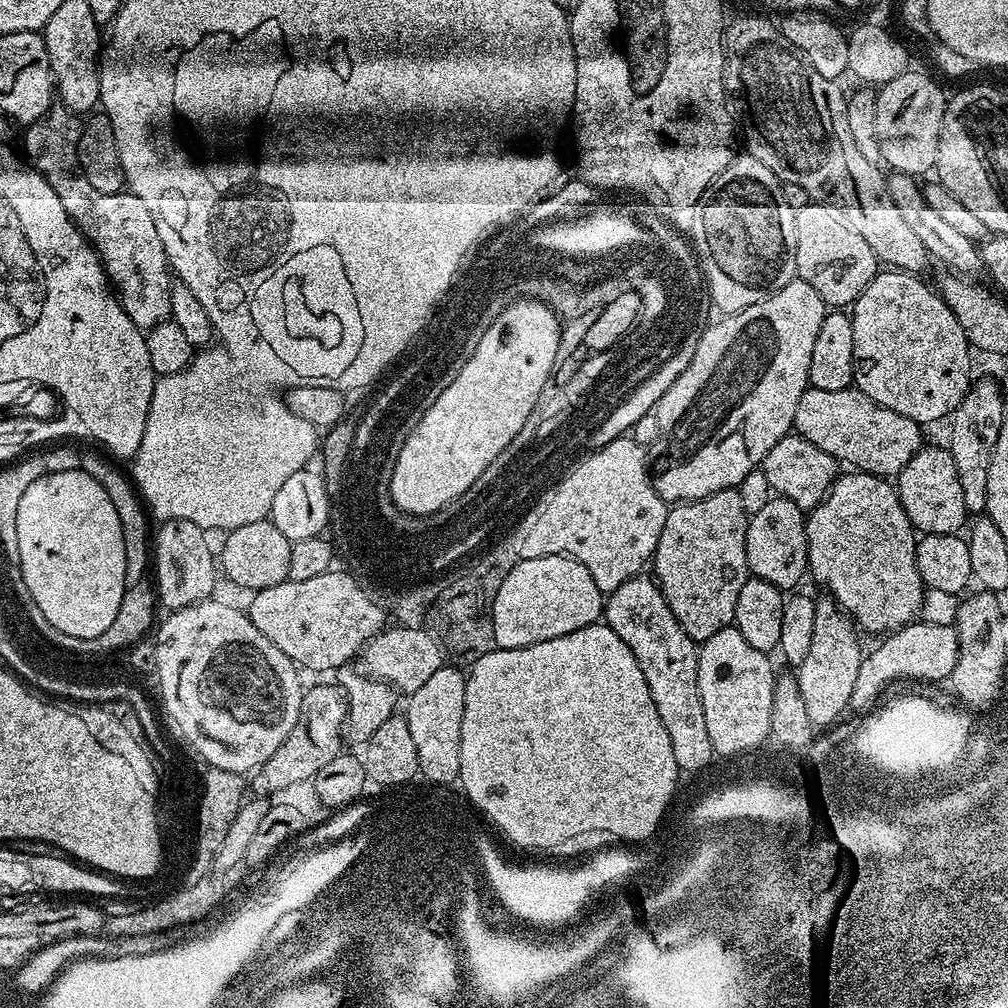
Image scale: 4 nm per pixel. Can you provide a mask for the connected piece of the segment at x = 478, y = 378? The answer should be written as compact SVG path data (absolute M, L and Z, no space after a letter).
M517 298L504 309L503 315L494 319L493 325L482 334L482 340L478 343L477 350L474 351L474 354L470 354L469 360L462 366L462 370L458 376L450 382L450 386L446 386L437 400L429 406L423 414L421 421L418 422L417 428L406 438L401 453L398 454L392 476L391 500L393 505L395 505L401 513L407 514L407 512L409 512L407 515L412 518L425 518L432 513L440 512L449 505L457 503L457 500L463 492L466 491L476 479L483 477L488 469L493 467L496 461L500 459L502 450L505 450L506 447L511 444L511 440L522 430L523 424L530 418L530 414L535 409L543 387L546 386L547 380L550 379L553 369L556 368L558 364L556 355L560 352L560 320L555 315L557 315L557 313L549 308L542 299Z

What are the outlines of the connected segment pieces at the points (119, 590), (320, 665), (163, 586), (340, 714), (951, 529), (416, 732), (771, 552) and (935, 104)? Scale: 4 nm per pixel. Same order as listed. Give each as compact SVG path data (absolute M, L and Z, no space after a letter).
M80 469L64 470L61 473L46 474L45 477L38 478L32 485L28 486L26 492L22 494L20 504L20 544L22 576L25 578L27 589L30 590L31 597L38 604L38 613L42 617L44 624L49 629L61 632L62 634L74 634L74 638L98 638L98 634L103 634L110 627L110 622L114 622L118 614L118 606L122 606L124 597L126 578L126 553L123 549L122 525L118 520L118 513L114 508L114 503L110 500L108 488L100 484L90 474L81 472Z
M329 570L318 574L318 578L305 580L283 580L278 586L261 588L255 593L252 605L246 608L248 617L282 650L282 654L294 661L301 669L309 668L312 672L332 672L343 664L348 664L352 659L357 659L363 653L364 645L369 644L379 632L386 627L384 612L368 597L368 592L355 580L353 573L348 570L336 572Z
M165 520L154 532L154 587L158 600L165 609L175 610L207 600L216 588L218 560L214 548L208 545L209 533L194 522Z
M316 684L304 693L304 705L294 730L282 742L282 746L255 773L257 793L280 792L292 788L303 780L311 781L330 762L330 758L341 755L348 722L348 698L343 687L332 684Z
M920 447L918 454L914 454L910 462L906 462L899 476L895 477L895 490L906 510L906 518L910 518L917 533L959 533L965 527L966 513L962 502L962 485L958 482L958 470L954 470L954 458L947 447L928 447Z
M440 668L423 686L418 686L407 697L406 719L414 746L418 749L419 775L425 776L429 785L455 785L460 778L462 762L462 710L466 698L465 673L456 668Z
M773 495L758 514L748 517L746 562L755 579L770 582L781 590L792 590L788 588L794 587L808 572L805 512L785 496Z
M909 70L898 78L879 85L876 92L879 159L885 160L892 172L905 172L908 176L920 178L923 177L923 172L931 173L935 169L938 158L938 138L942 130L945 103L946 95L944 96L943 90L924 72Z

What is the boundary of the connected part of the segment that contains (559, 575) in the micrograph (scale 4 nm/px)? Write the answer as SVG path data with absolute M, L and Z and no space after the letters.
M547 556L546 558L519 559L506 574L498 589L498 598L494 598L494 638L497 648L525 648L538 642L546 642L550 638L562 638L562 634L570 634L574 630L582 630L586 626L597 623L601 619L606 603L605 593L598 590L594 578L590 578L590 570L570 556Z

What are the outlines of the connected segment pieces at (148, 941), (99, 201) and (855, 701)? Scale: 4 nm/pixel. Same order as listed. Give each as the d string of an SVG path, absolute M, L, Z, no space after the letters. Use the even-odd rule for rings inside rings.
M175 927L164 931L143 932L134 935L121 933L117 939L111 942L99 937L72 937L66 940L59 940L43 945L27 961L23 962L19 968L15 969L17 988L21 993L30 995L37 992L43 993L50 987L53 981L58 977L63 968L71 961L83 957L101 957L101 958L120 958L120 957L140 957L138 950L148 950L148 954L154 954L154 946L162 946L166 942L172 942L174 945L183 943L186 938L186 932L183 927ZM30 993L30 994L29 994Z
M53 106L48 113L23 129L24 152L27 163L50 182L54 194L62 206L66 206L66 214L74 221L80 233L87 238L89 244L96 250L100 262L104 266L104 273L108 275L109 281L120 301L122 310L134 322L136 327L147 330L158 326L170 316L170 290L174 283L173 273L170 271L168 255L162 246L162 238L158 238L158 226L154 214L150 214L146 202L138 198L133 192L127 190L118 194L102 194L102 190L94 190L90 182L86 182L86 174L82 174L82 166L78 162L78 142L80 141L80 129L82 120L63 106Z
M923 619L887 633L872 653L865 655L858 666L858 679L854 681L851 711L856 714L871 709L877 703L876 695L887 684L900 680L944 680L951 677L960 643L953 626L934 626Z

